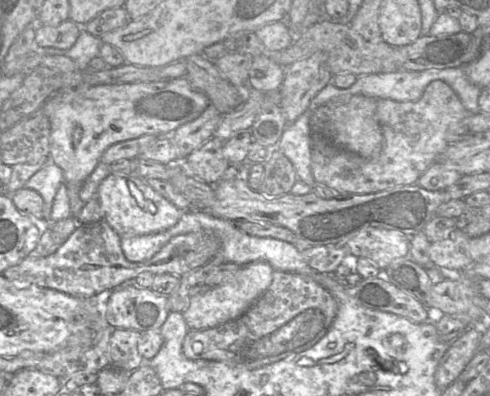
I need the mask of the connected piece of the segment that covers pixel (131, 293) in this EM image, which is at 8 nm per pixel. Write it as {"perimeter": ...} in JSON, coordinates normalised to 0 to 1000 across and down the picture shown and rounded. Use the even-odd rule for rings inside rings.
{"perimeter":[[[271,715],[222,737],[212,765],[212,801],[220,821],[243,831],[322,836],[345,790],[343,747]]]}

